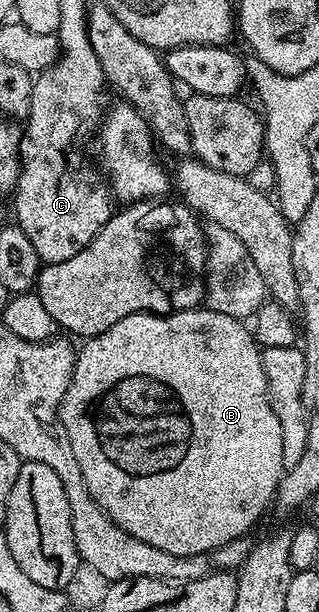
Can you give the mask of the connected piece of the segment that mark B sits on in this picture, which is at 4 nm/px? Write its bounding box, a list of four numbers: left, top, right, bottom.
[58,307,284,557]

